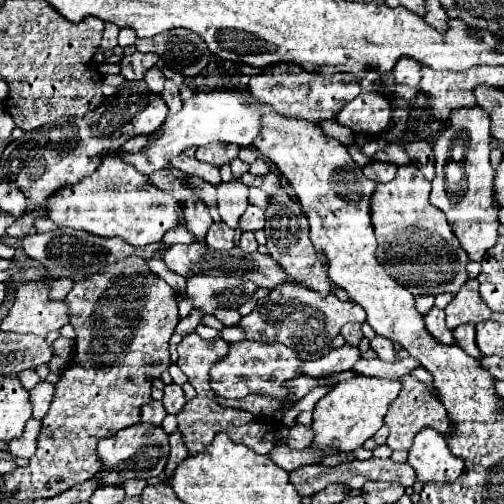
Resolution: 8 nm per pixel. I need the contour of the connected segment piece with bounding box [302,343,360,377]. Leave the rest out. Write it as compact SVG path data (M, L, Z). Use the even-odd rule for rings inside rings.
M346 343L338 349L330 349L330 353L324 355L322 359L304 363L302 365L302 375L328 377L328 375L334 375L334 373L340 373L340 371L348 371L358 359L360 359L358 347L352 347L352 345Z

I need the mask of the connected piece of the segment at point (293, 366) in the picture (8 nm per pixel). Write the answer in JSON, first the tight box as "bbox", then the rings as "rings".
{"bbox":[210,341,304,399],"rings":[[[238,341],[230,345],[230,353],[220,359],[210,369],[210,387],[218,397],[224,399],[242,399],[250,393],[270,395],[278,399],[286,399],[288,389],[284,387],[286,381],[298,377],[298,367],[304,361],[296,355],[294,349],[284,347],[282,343],[256,343],[256,341]]]}

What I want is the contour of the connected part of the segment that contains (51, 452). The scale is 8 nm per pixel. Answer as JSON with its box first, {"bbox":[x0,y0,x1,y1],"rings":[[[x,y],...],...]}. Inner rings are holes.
{"bbox":[4,257,180,503],"rings":[[[140,257],[116,261],[72,287],[66,297],[66,305],[70,313],[70,325],[76,329],[74,357],[60,375],[50,411],[42,419],[36,453],[30,457],[26,467],[18,467],[4,475],[4,487],[10,497],[26,503],[42,497],[48,499],[78,483],[84,483],[100,471],[102,461],[96,453],[98,439],[112,437],[120,429],[140,421],[140,407],[152,401],[152,381],[158,379],[170,365],[168,341],[180,321],[176,303],[176,291],[164,279],[152,275],[146,267],[146,261]]]}

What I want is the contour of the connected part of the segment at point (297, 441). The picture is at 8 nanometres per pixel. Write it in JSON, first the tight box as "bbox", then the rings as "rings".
{"bbox":[290,425,314,449],"rings":[[[294,425],[290,429],[290,447],[292,449],[304,449],[312,443],[314,439],[314,433],[312,433],[312,427],[306,427],[306,425]]]}

